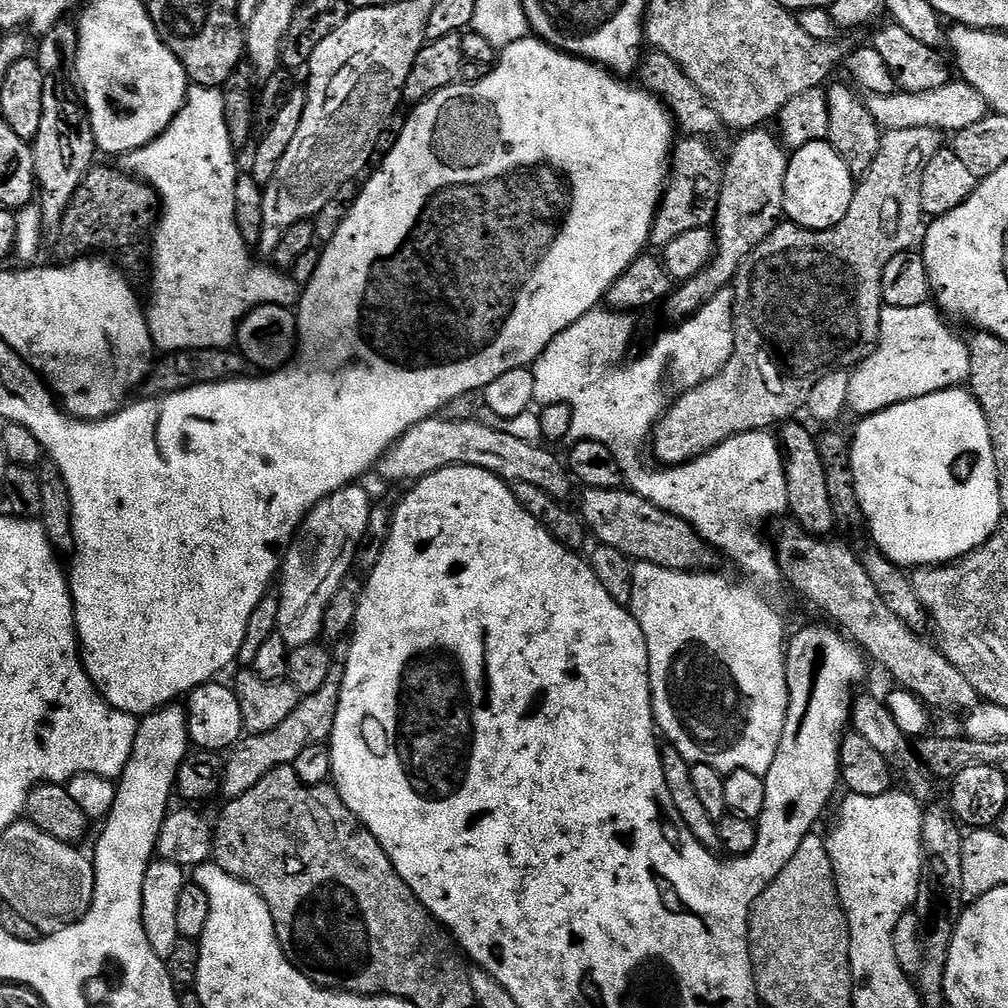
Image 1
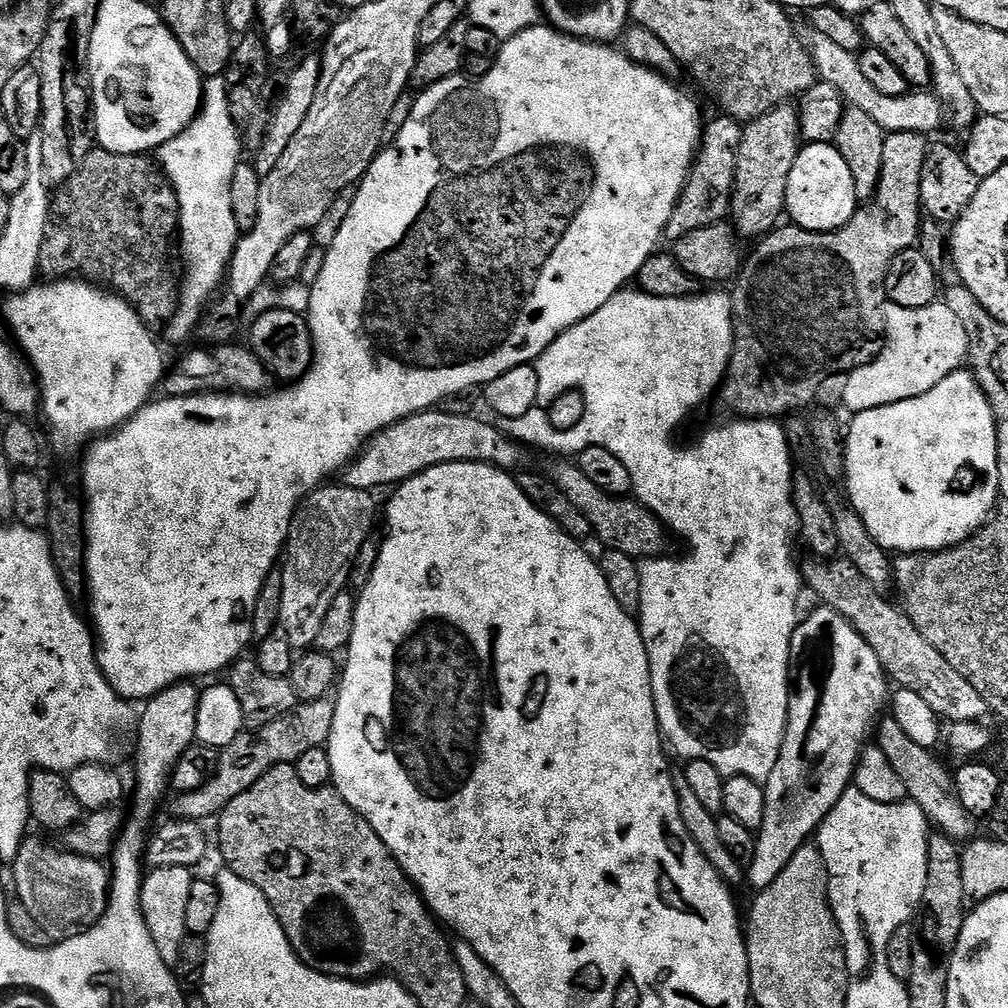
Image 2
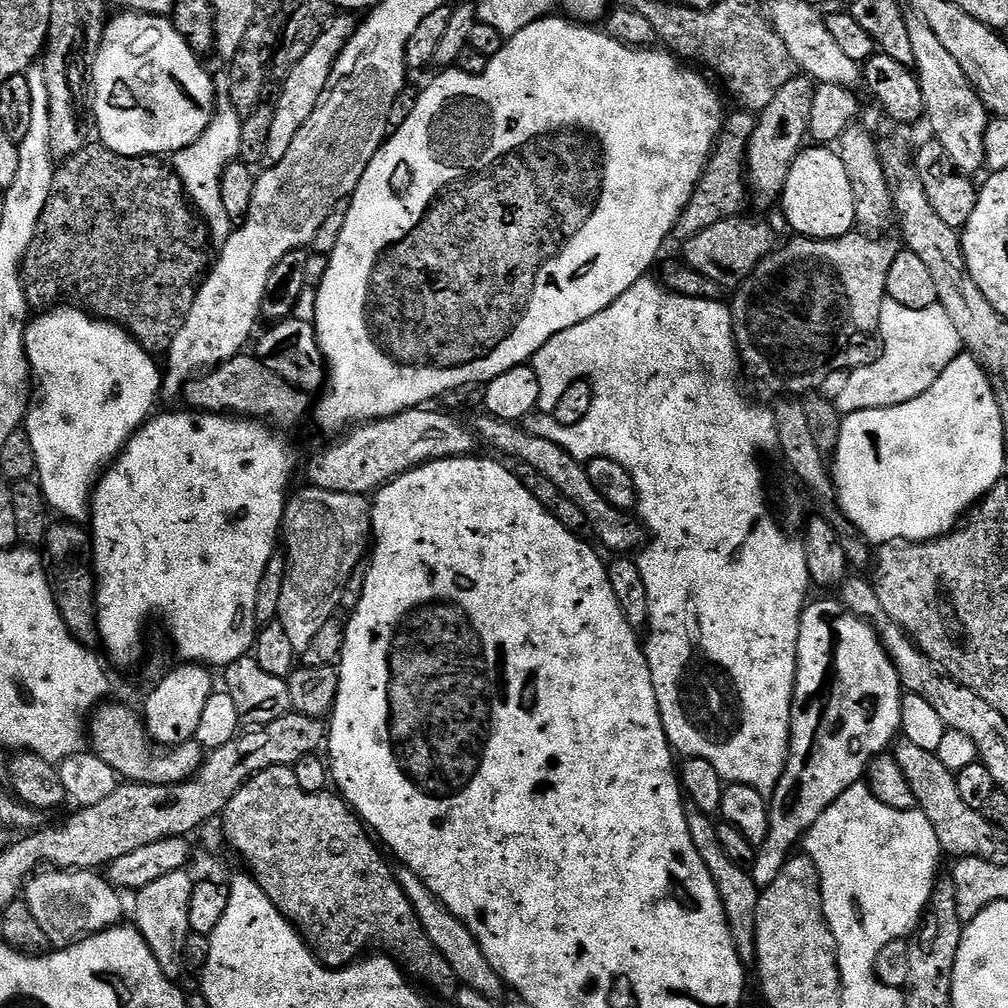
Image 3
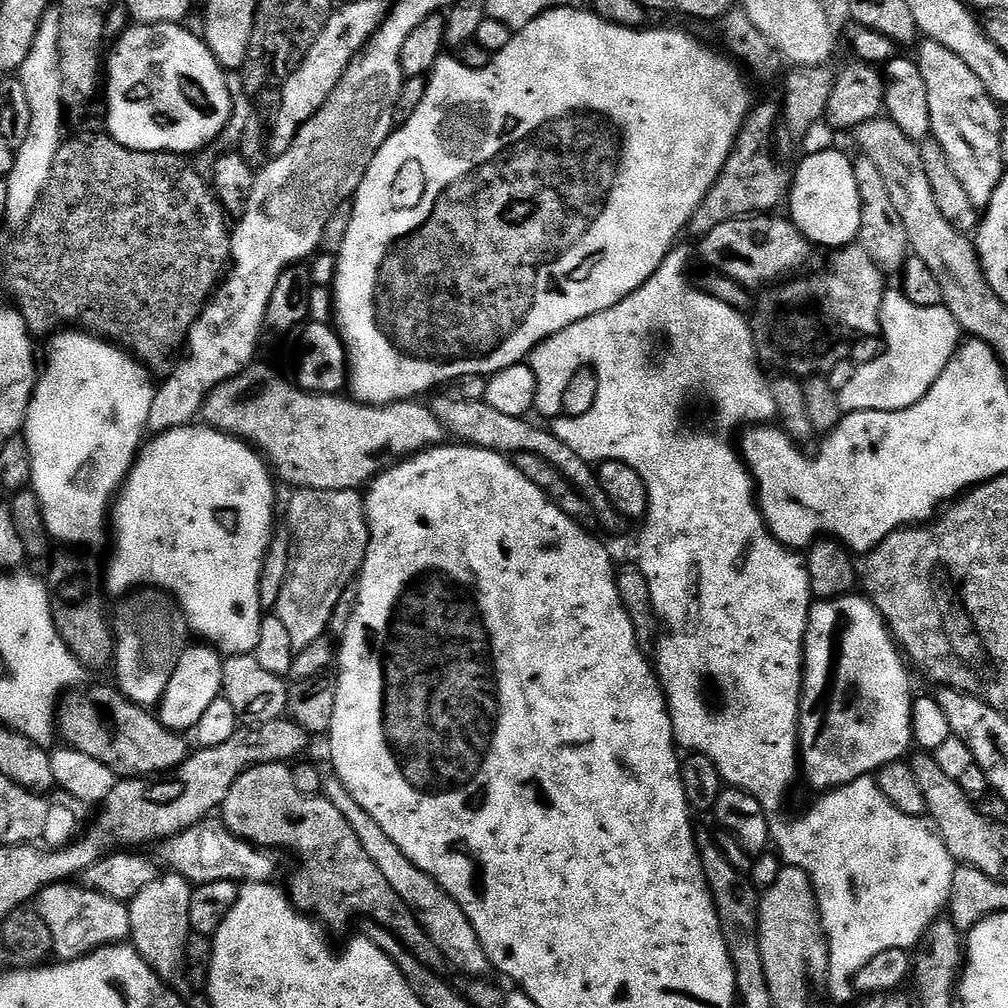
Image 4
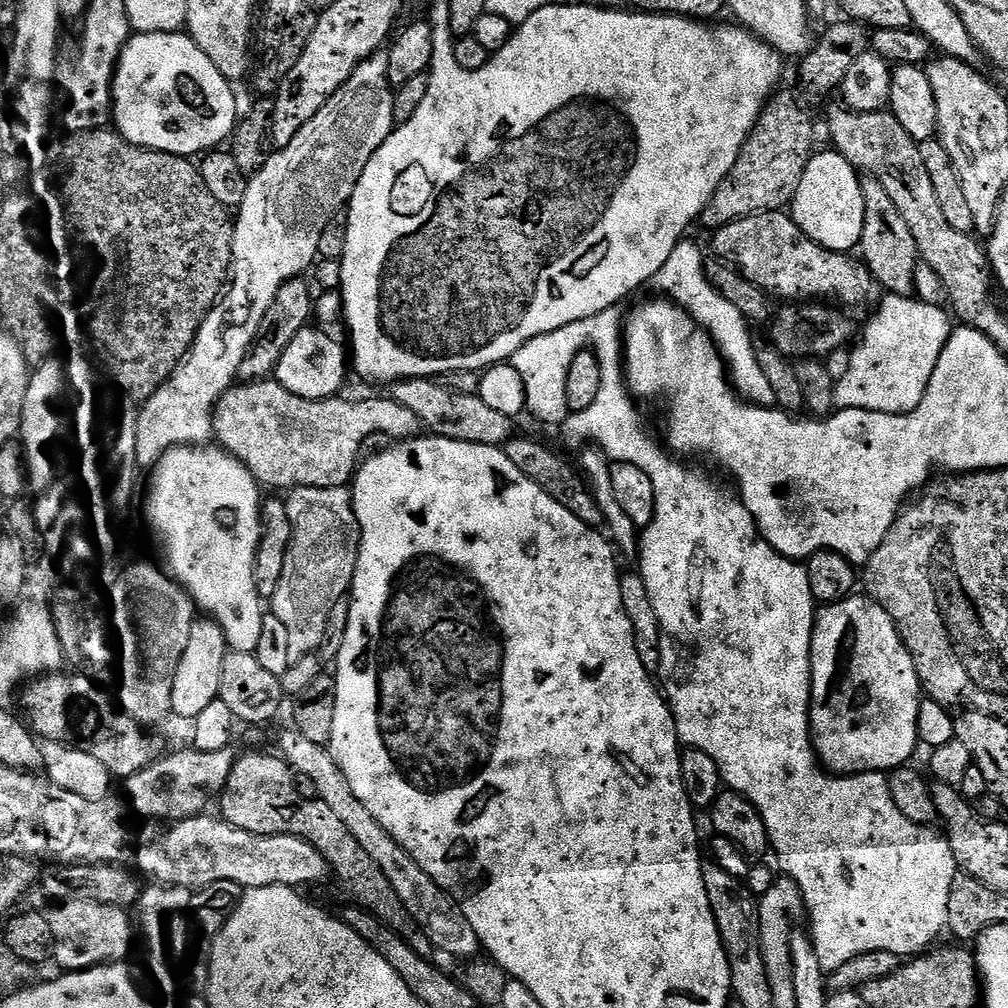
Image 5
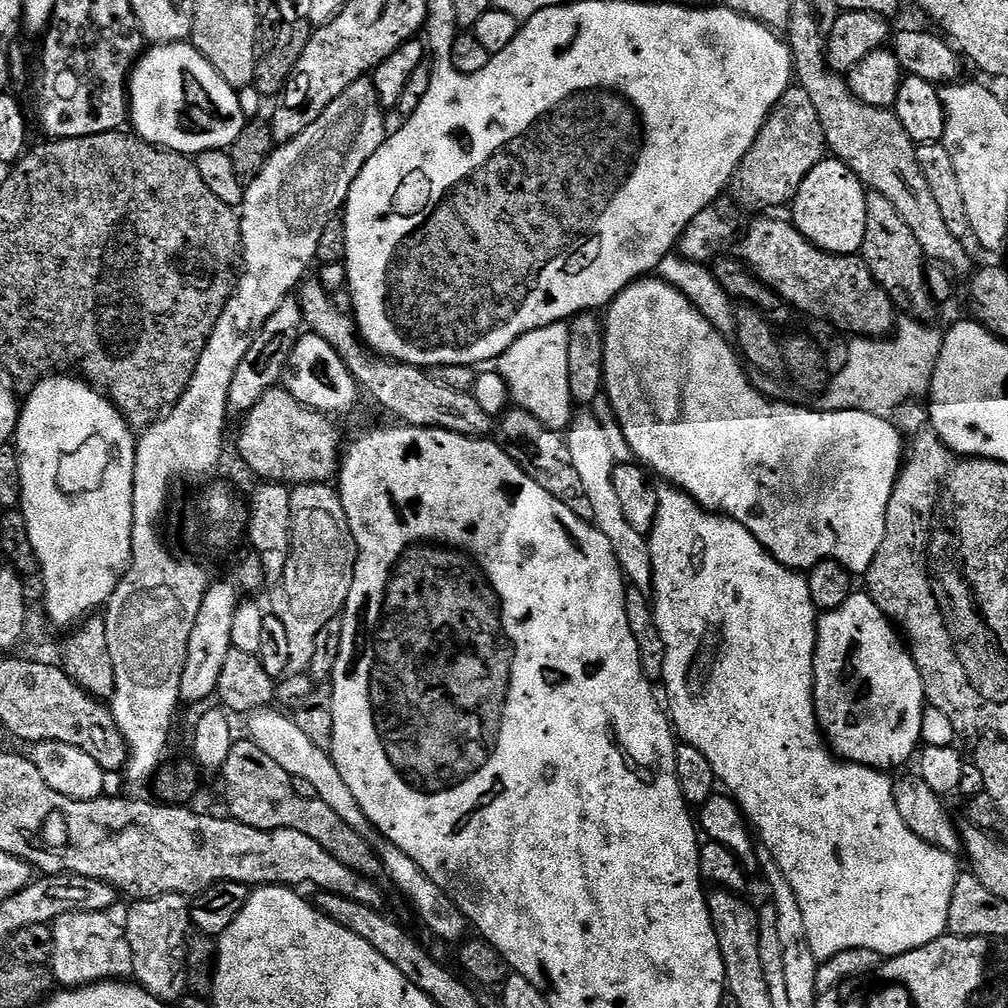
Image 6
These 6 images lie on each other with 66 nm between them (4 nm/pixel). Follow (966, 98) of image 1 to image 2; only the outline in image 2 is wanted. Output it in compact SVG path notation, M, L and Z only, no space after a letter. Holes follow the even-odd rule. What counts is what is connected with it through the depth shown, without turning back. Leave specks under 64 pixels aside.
M809 27L802 36L804 49L808 52L812 65L816 68L816 75L821 81L830 86L834 86L834 90L838 90L841 96L851 107L863 110L867 116L874 118L874 122L878 122L878 126L882 126L885 134L890 132L919 132L921 134L929 134L928 132L936 132L940 128L940 123L945 123L946 109L939 100L936 99L936 93L931 90L910 90L905 96L887 96L881 94L880 91L874 90L874 86L870 86L868 79L862 75L862 66L860 65L860 57L857 53L850 50L842 50L842 46L836 45L830 38L826 38L826 34L818 34L818 30Z

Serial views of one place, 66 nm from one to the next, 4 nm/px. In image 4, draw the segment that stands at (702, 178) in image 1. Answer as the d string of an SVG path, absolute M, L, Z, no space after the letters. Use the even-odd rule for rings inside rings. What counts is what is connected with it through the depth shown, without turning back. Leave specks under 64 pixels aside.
M757 103L740 127L738 138L728 156L724 169L714 186L706 194L702 206L690 218L686 232L693 238L705 236L714 226L722 222L739 220L757 214L772 214L779 204L783 205L790 195L793 173L788 172L772 157L768 149L768 139L772 136L772 127L778 124L778 108L772 104Z

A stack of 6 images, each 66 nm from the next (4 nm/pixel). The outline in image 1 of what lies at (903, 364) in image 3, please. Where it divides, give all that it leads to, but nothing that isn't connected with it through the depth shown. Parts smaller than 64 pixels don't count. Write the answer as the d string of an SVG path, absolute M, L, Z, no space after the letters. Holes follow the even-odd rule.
M932 302L922 306L881 308L880 341L861 364L851 369L848 408L863 418L926 394L967 385L970 374L968 340L960 337L947 322Z

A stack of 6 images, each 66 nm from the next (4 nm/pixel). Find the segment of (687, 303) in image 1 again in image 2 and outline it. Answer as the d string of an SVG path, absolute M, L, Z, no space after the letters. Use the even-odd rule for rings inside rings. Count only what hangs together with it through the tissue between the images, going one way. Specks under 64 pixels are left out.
M785 102L774 106L774 110L762 114L762 118L747 121L743 125L740 144L736 148L736 182L732 186L732 206L730 209L731 223L741 237L763 238L781 223L786 212L784 206L786 182L790 178L790 170L794 170L794 162L798 158L801 147L800 113L795 103Z

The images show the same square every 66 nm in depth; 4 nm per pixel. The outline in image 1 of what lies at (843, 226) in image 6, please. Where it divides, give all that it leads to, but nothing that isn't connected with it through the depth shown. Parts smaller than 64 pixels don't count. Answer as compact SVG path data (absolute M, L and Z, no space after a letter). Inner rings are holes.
M827 140L810 142L791 153L784 191L784 215L791 223L809 228L811 232L832 228L846 218L846 210L850 210L855 192L852 171Z

